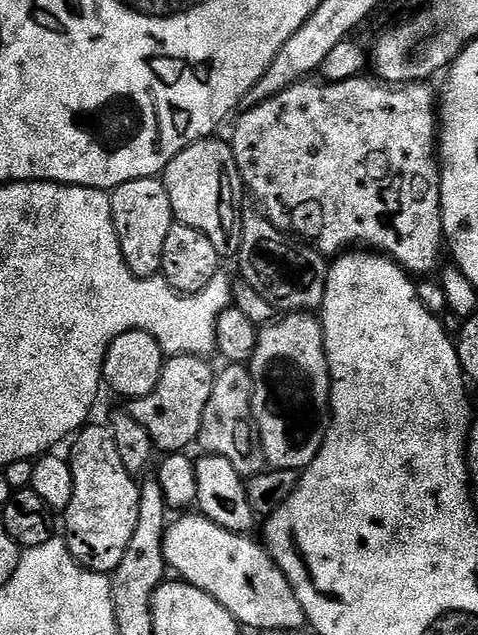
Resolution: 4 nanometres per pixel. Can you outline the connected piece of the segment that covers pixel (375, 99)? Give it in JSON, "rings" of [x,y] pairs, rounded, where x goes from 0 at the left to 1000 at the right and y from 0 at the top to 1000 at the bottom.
{"rings":[[[764,118],[736,121],[718,131],[699,128],[674,131],[669,126],[663,126],[665,129],[655,126],[663,124],[623,128],[621,132],[600,137],[590,146],[550,162],[521,165],[515,178],[498,187],[496,198],[487,203],[487,216],[483,214],[483,227],[492,257],[504,271],[504,282],[519,309],[523,304],[533,315],[546,317],[556,339],[563,340],[556,342],[561,353],[590,364],[611,364],[623,375],[659,383],[663,397],[674,402],[690,402],[688,398],[711,402],[741,389],[762,389],[766,394],[787,395],[818,406],[856,433],[897,430],[906,422],[912,425],[923,398],[927,405],[927,369],[923,364],[923,268],[916,249],[910,246],[910,205],[918,197],[918,184],[910,176],[910,146],[904,146],[895,140],[900,135],[889,131],[816,137],[780,124],[770,128]]]}

